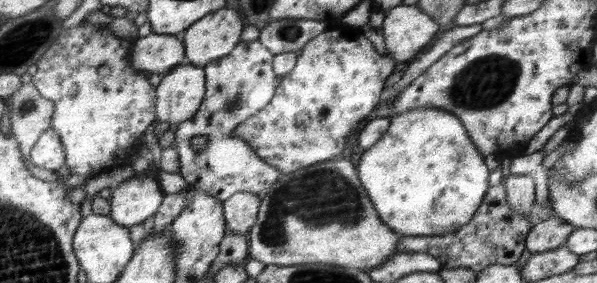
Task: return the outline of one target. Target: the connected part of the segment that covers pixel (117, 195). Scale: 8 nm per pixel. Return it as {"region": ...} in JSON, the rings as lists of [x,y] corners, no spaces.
{"region":[[[137,175],[114,189],[111,198],[113,211],[110,215],[122,226],[142,224],[160,210],[165,194],[161,183]]]}

